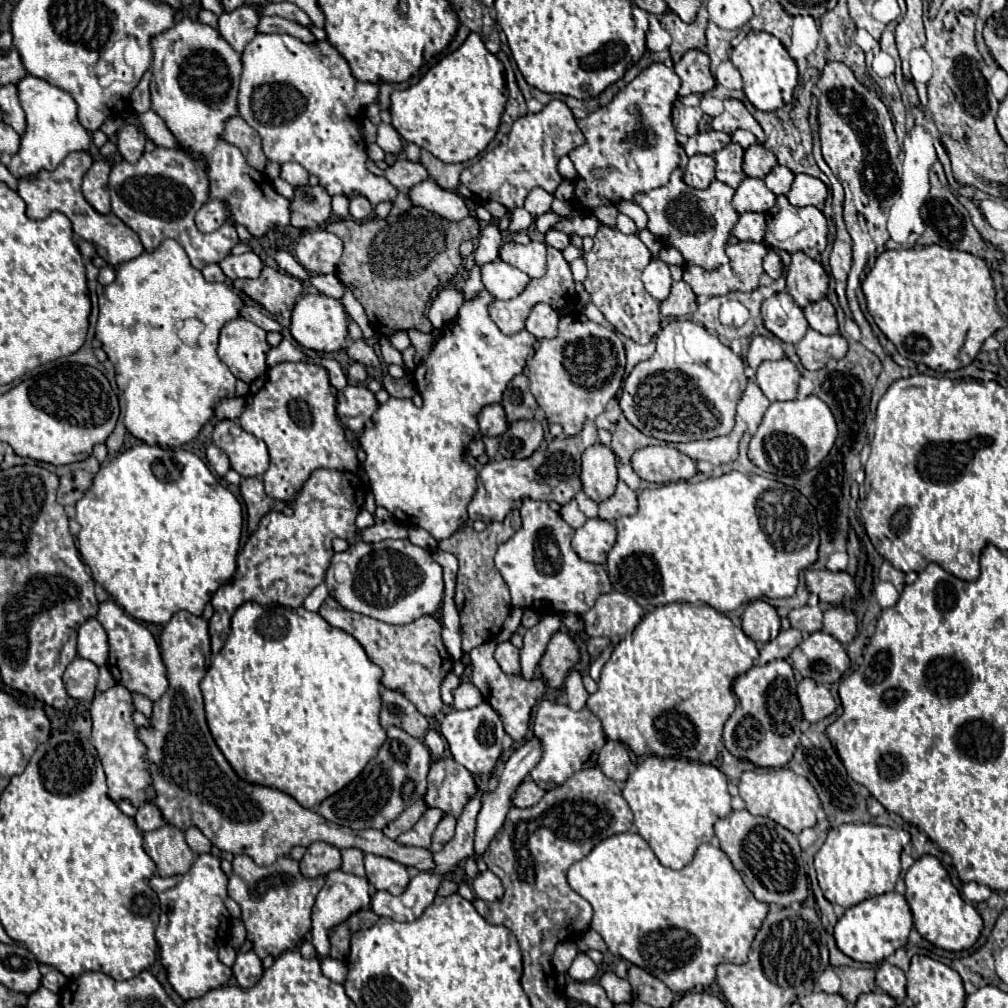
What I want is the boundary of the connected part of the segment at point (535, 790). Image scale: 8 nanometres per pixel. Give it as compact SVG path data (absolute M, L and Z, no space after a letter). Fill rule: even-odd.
M524 780L524 782L518 786L518 790L514 792L512 804L514 804L516 808L528 808L528 806L534 806L542 796L544 796L544 790L542 790L536 782Z

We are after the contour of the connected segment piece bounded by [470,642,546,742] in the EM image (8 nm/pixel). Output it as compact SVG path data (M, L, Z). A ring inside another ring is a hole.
M492 642L474 648L470 652L470 660L472 660L472 684L482 692L484 700L492 704L492 708L496 708L496 712L502 718L504 730L510 734L510 738L514 742L522 742L530 726L530 712L534 704L538 704L544 696L546 690L544 680L542 678L526 680L522 674L506 674L492 656Z

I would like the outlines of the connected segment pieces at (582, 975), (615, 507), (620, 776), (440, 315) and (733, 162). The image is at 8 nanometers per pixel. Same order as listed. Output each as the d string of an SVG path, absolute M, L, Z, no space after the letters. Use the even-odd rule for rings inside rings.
M578 954L578 956L574 958L570 970L568 970L570 978L572 978L572 980L578 980L578 982L594 980L596 972L598 972L598 966L596 966L586 954Z
M622 480L618 482L618 488L616 488L614 496L610 496L604 502L600 502L600 518L606 520L606 522L614 522L620 516L634 514L636 510L638 510L636 492L630 490Z
M608 740L606 744L604 744L604 748L600 750L600 754L598 754L598 766L600 766L600 770L608 776L608 778L612 778L612 780L616 780L616 782L624 782L626 778L628 778L628 774L630 774L630 756L628 756L628 750L626 750L626 746L624 744L620 744L620 742L612 742L612 740Z
M442 290L428 310L428 320L434 328L444 328L444 324L452 322L452 316L456 316L462 304L464 298L460 290Z
M730 142L726 148L722 148L720 152L714 154L716 160L716 180L724 182L732 188L738 188L740 182L746 178L744 170L742 170L742 146Z

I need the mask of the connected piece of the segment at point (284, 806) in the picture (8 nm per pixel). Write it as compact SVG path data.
M184 610L176 612L160 634L160 652L168 674L168 690L154 702L152 716L148 718L150 726L138 726L138 736L146 746L144 760L148 760L148 774L152 776L152 788L156 792L148 804L160 810L168 826L180 828L182 832L196 826L220 850L232 852L234 856L250 856L258 866L270 866L276 858L290 854L294 846L308 848L316 840L330 842L340 850L356 846L362 852L392 858L416 870L432 870L436 866L432 852L426 848L402 846L386 838L382 830L350 830L332 824L320 814L302 808L292 796L274 788L246 784L234 774L214 744L204 718L198 684L208 670L212 652L208 622L202 616Z

